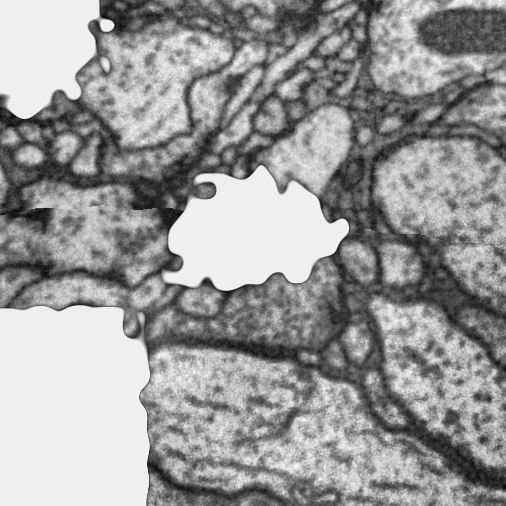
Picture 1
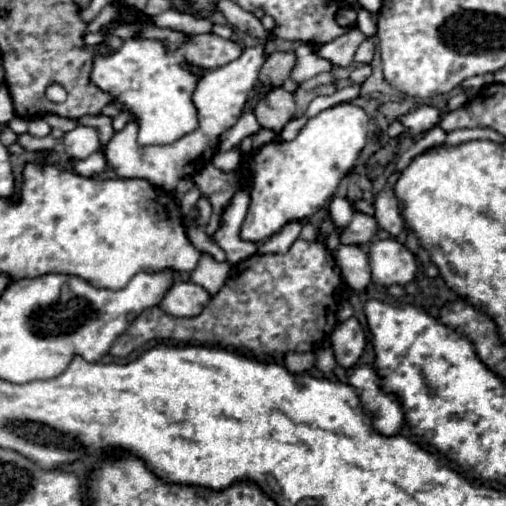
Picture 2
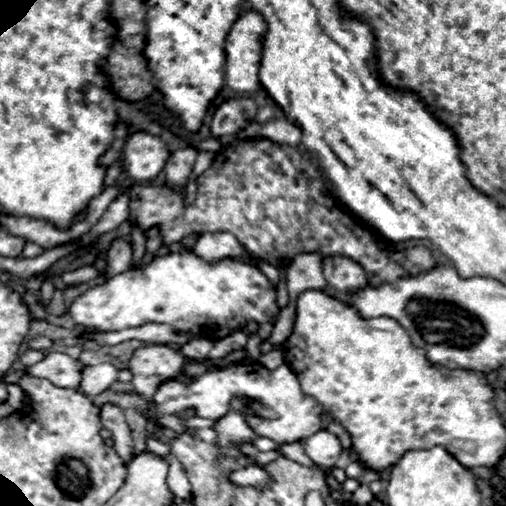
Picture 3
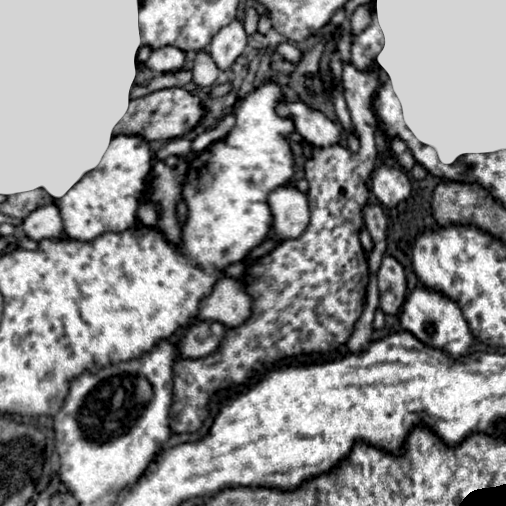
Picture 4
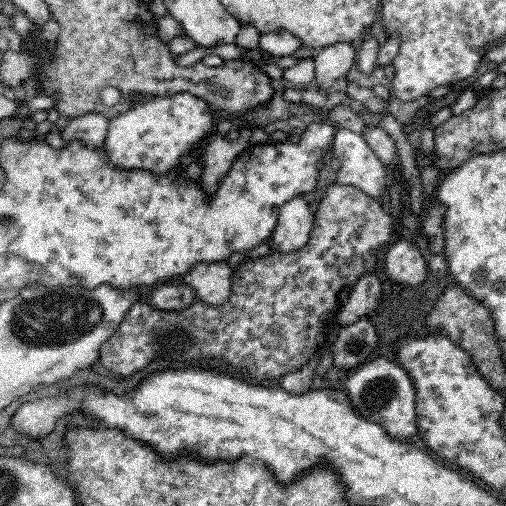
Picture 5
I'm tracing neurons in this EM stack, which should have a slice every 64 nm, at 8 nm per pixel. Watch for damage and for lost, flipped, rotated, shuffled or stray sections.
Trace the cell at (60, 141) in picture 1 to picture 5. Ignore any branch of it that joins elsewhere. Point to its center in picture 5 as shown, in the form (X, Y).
(92, 130)

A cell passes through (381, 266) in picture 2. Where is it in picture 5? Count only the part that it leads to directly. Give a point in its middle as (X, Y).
(405, 265)

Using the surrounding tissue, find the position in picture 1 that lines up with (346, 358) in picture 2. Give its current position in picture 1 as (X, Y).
(358, 358)

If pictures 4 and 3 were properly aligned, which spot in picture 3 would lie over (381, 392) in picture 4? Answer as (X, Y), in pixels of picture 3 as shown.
(323, 79)

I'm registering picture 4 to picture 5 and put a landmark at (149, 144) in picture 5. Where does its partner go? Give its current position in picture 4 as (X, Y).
(98, 204)

